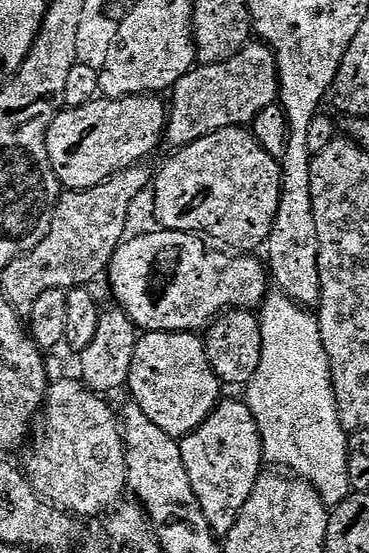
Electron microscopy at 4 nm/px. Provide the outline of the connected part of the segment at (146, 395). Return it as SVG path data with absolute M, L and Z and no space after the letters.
M145 331L136 342L126 388L136 399L133 400L135 407L141 408L154 426L161 428L167 436L180 438L207 420L221 399L222 381L208 361L205 341L199 335Z

